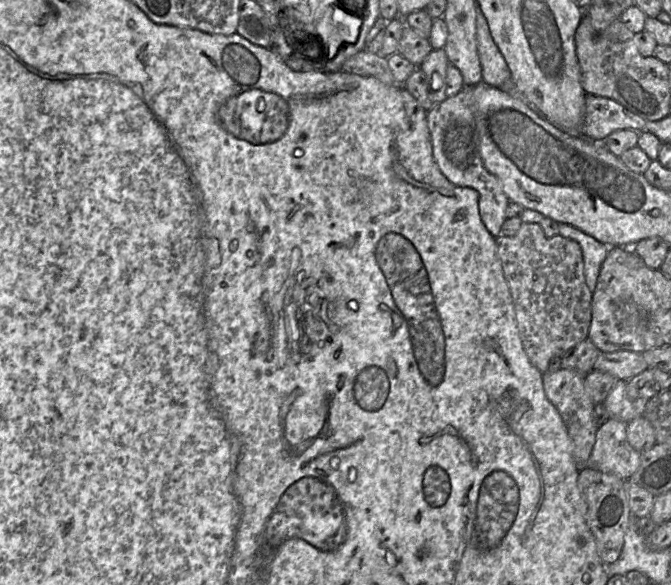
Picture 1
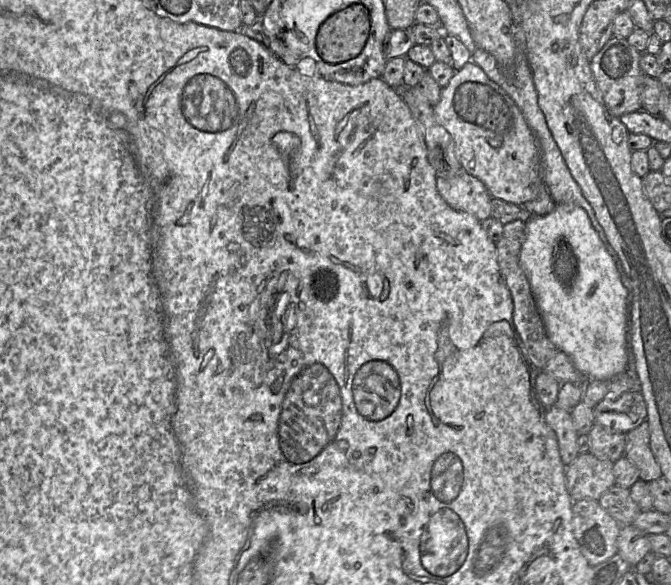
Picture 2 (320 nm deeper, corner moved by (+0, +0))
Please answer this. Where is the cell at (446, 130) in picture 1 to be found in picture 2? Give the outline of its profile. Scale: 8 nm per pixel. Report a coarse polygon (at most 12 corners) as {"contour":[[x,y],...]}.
{"contour":[[463,168],[436,186],[451,208],[481,222],[491,217],[492,196]]}

